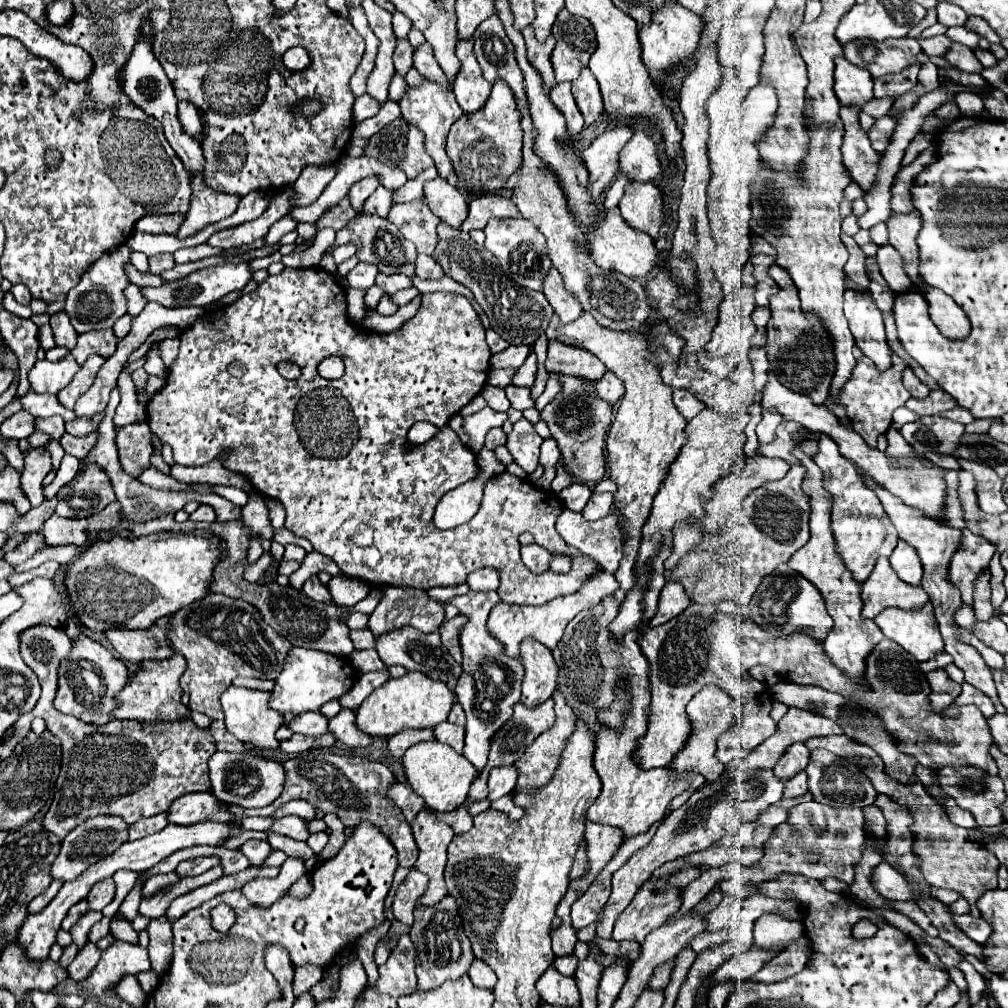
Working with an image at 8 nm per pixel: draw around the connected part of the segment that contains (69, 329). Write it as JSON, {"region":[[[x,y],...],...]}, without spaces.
{"region":[[[56,312],[56,314],[52,314],[52,316],[50,316],[50,326],[52,326],[52,330],[54,330],[54,342],[56,342],[56,346],[68,348],[68,350],[72,350],[72,348],[76,346],[78,334],[76,334],[74,326],[70,324],[66,312]]]}

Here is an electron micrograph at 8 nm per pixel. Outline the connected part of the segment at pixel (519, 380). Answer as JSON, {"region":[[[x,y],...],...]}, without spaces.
{"region":[[[532,352],[532,354],[526,358],[524,366],[518,368],[518,372],[516,372],[516,376],[514,376],[514,386],[532,388],[534,378],[536,378],[536,354]]]}

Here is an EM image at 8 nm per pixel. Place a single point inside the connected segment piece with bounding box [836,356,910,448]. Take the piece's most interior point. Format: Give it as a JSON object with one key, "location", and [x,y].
{"location":[869,398]}

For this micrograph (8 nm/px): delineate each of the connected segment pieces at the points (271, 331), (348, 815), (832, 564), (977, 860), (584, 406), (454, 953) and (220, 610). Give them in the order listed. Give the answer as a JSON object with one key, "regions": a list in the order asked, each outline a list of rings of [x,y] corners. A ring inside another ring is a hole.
{"regions":[[[[284,268],[282,274],[278,276],[268,276],[254,292],[250,294],[244,294],[238,302],[230,304],[230,306],[222,306],[222,308],[216,308],[216,310],[208,310],[194,326],[186,328],[182,334],[180,334],[180,352],[178,352],[178,358],[176,362],[168,368],[168,378],[166,378],[166,386],[160,390],[160,394],[152,396],[150,402],[146,404],[146,412],[148,412],[148,424],[152,428],[152,432],[168,446],[172,446],[174,450],[174,460],[176,464],[182,464],[182,466],[204,466],[212,460],[216,460],[220,456],[220,452],[224,450],[230,450],[226,454],[226,458],[222,460],[222,466],[232,470],[232,472],[238,472],[238,474],[244,474],[250,484],[260,490],[266,498],[274,498],[278,502],[282,502],[282,506],[286,508],[286,528],[290,532],[294,532],[296,536],[302,536],[306,540],[310,540],[310,544],[314,546],[316,552],[332,558],[338,568],[342,570],[344,576],[350,576],[350,578],[360,578],[372,586],[404,586],[404,588],[420,588],[420,590],[428,590],[428,588],[434,588],[434,586],[454,586],[454,584],[462,584],[466,582],[466,576],[470,572],[474,572],[476,568],[482,568],[482,566],[494,566],[498,572],[500,572],[500,588],[498,588],[498,594],[500,594],[500,600],[508,602],[508,604],[544,604],[544,602],[550,602],[558,596],[564,596],[564,594],[572,594],[580,588],[580,584],[584,584],[584,580],[588,580],[592,574],[596,574],[596,570],[600,570],[598,562],[592,562],[592,558],[580,554],[578,550],[572,550],[572,546],[568,546],[560,534],[556,534],[556,528],[554,528],[554,522],[562,510],[562,504],[560,500],[552,494],[552,492],[546,492],[546,490],[538,490],[536,486],[528,484],[526,480],[520,480],[508,472],[500,474],[496,478],[496,484],[494,480],[490,480],[484,488],[484,498],[482,498],[482,504],[480,504],[480,510],[478,514],[462,524],[462,526],[456,526],[452,530],[438,530],[432,522],[432,514],[436,510],[436,504],[438,500],[458,488],[460,484],[472,480],[476,474],[478,474],[478,466],[476,466],[476,456],[470,448],[466,448],[460,438],[456,436],[456,432],[452,432],[448,428],[448,420],[458,414],[474,396],[480,394],[480,390],[484,388],[486,384],[486,378],[488,378],[488,370],[490,370],[490,348],[486,344],[486,330],[478,318],[478,314],[474,312],[472,304],[468,302],[468,298],[464,298],[462,294],[452,294],[452,292],[430,292],[430,294],[422,294],[422,302],[420,302],[420,308],[416,312],[414,318],[410,318],[402,328],[394,330],[394,332],[388,332],[388,334],[378,334],[378,332],[368,332],[368,330],[362,330],[362,328],[356,328],[348,316],[346,316],[346,290],[338,284],[338,280],[322,270],[322,268]],[[330,354],[342,354],[342,360],[346,364],[346,372],[340,380],[324,380],[316,366],[320,360],[324,360],[326,356]],[[280,360],[288,360],[288,362],[294,362],[300,366],[302,370],[302,376],[298,380],[284,380],[278,370],[276,370],[276,364]],[[414,422],[430,422],[434,426],[440,428],[440,432],[428,440],[426,444],[420,444],[420,446],[414,446],[412,450],[406,450],[406,444],[408,444],[408,430]],[[522,532],[530,532],[534,536],[534,542],[540,544],[542,548],[546,548],[550,554],[554,556],[570,556],[572,560],[572,568],[570,572],[562,574],[562,572],[544,572],[544,574],[532,574],[520,560],[520,542],[518,542],[518,536]]],[[[308,750],[304,754],[298,754],[296,758],[290,758],[284,762],[284,772],[286,772],[286,782],[284,782],[284,794],[274,802],[270,808],[245,809],[238,805],[230,804],[230,809],[239,820],[252,816],[267,817],[284,802],[302,798],[322,810],[324,814],[334,812],[340,816],[340,820],[346,826],[358,826],[360,822],[370,822],[374,824],[388,840],[394,844],[398,852],[398,864],[404,868],[414,868],[418,850],[416,842],[412,842],[412,830],[410,824],[406,822],[402,810],[388,798],[388,788],[396,784],[396,776],[380,762],[370,762],[364,758],[352,758],[352,756],[336,756],[328,750]]],[[[796,448],[794,454],[804,462],[804,468],[808,470],[806,480],[804,480],[804,492],[810,494],[810,506],[812,506],[812,514],[810,514],[810,540],[806,546],[802,546],[790,560],[788,566],[792,570],[796,570],[800,576],[804,576],[806,580],[810,580],[820,594],[826,600],[826,608],[828,614],[834,618],[834,628],[828,634],[828,638],[824,640],[824,652],[826,656],[832,660],[832,664],[836,668],[840,668],[852,682],[858,682],[862,686],[868,686],[866,678],[864,678],[864,666],[866,666],[866,658],[870,656],[870,652],[874,650],[874,646],[884,638],[882,630],[874,624],[874,620],[868,620],[862,616],[862,598],[860,598],[860,586],[858,582],[854,582],[844,566],[844,562],[840,560],[840,556],[836,554],[836,542],[830,530],[830,508],[832,502],[828,498],[828,492],[824,490],[824,482],[822,482],[822,474],[820,468],[800,450]]],[[[828,736],[828,738],[810,738],[806,742],[806,746],[810,750],[816,748],[824,748],[840,758],[846,758],[848,762],[854,762],[856,766],[864,768],[864,774],[870,778],[870,782],[874,784],[878,794],[884,794],[888,798],[892,798],[894,802],[906,806],[912,816],[914,822],[910,826],[910,832],[914,836],[914,840],[918,844],[914,844],[912,852],[918,858],[918,868],[922,870],[922,874],[926,876],[926,882],[930,886],[936,888],[948,888],[948,890],[956,890],[964,900],[968,900],[970,904],[970,916],[978,918],[980,912],[976,908],[976,900],[988,892],[998,888],[998,880],[996,880],[996,872],[998,872],[998,858],[984,846],[984,838],[980,834],[980,830],[966,830],[960,828],[956,824],[952,824],[944,812],[942,806],[938,806],[936,802],[932,802],[932,798],[928,796],[926,788],[920,784],[920,780],[912,780],[910,784],[900,784],[894,778],[890,778],[884,772],[884,764],[882,758],[864,744],[858,744],[854,740],[850,740],[848,736]]],[[[558,374],[558,380],[562,384],[560,394],[540,412],[540,418],[548,424],[551,436],[557,441],[561,456],[566,458],[566,468],[572,472],[578,482],[600,482],[606,472],[604,462],[604,440],[606,432],[612,424],[612,404],[598,398],[596,388],[590,380],[578,378],[578,376],[566,376]],[[562,410],[568,410],[568,430],[558,422],[558,414]]],[[[446,896],[438,906],[432,910],[416,910],[416,922],[410,930],[410,938],[416,948],[416,976],[418,976],[418,990],[428,992],[444,984],[446,980],[458,980],[466,974],[468,966],[474,960],[472,944],[462,930],[462,920],[458,918],[456,902]]],[[[208,594],[174,612],[170,616],[168,646],[186,658],[180,684],[190,694],[190,710],[202,712],[212,720],[224,718],[218,712],[218,700],[236,676],[274,680],[282,672],[288,652],[294,648],[290,640],[282,638],[262,620],[252,604],[222,594]]]]}

